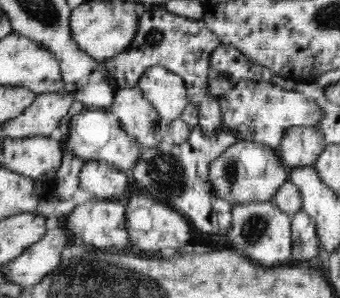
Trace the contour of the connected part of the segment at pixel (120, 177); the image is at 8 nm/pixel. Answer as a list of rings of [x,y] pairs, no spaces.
[[[86,161],[79,175],[80,187],[97,199],[114,201],[127,191],[129,181],[127,173],[104,163],[103,161]]]

